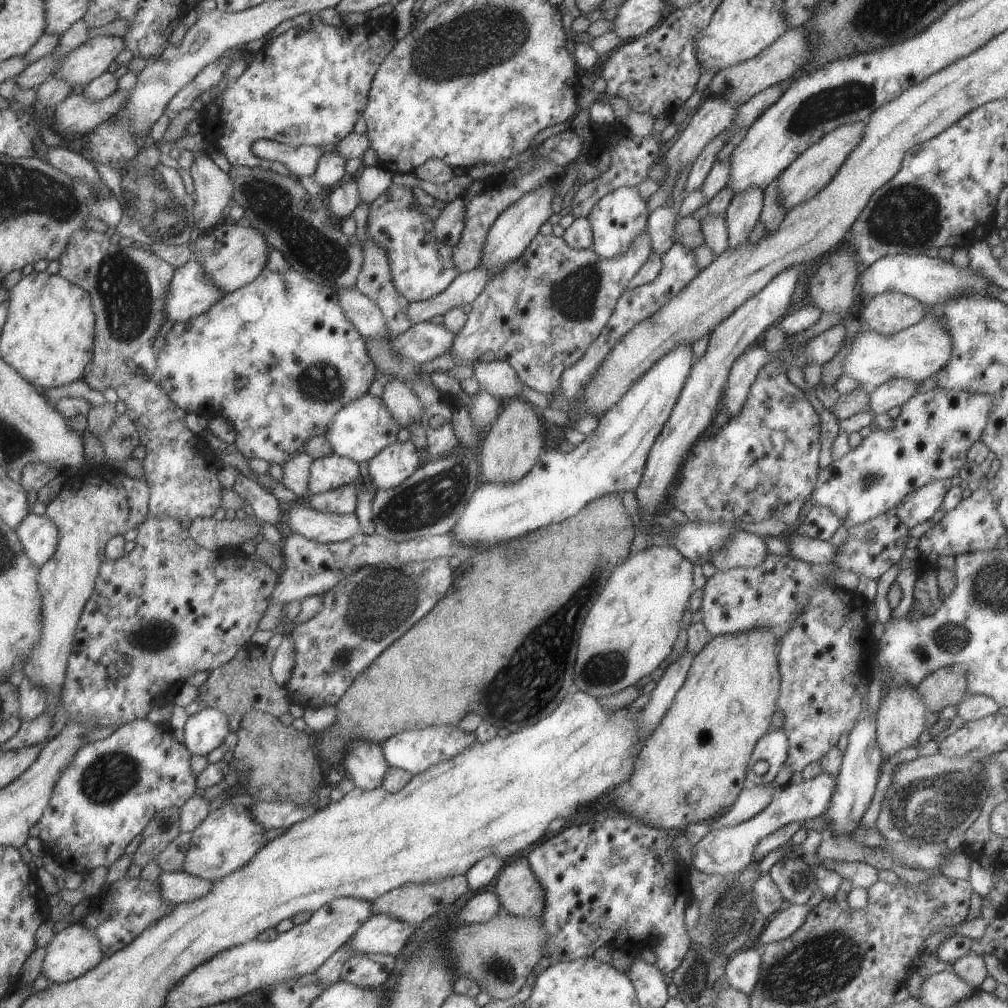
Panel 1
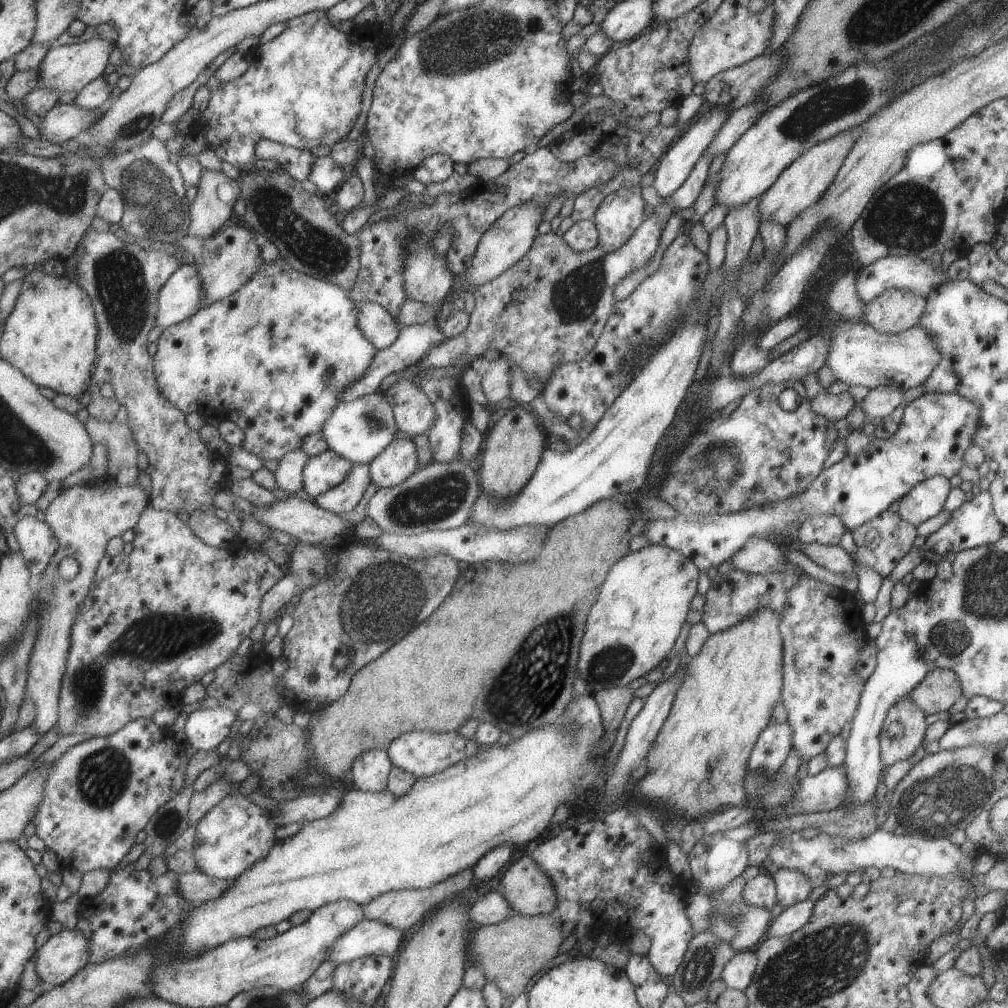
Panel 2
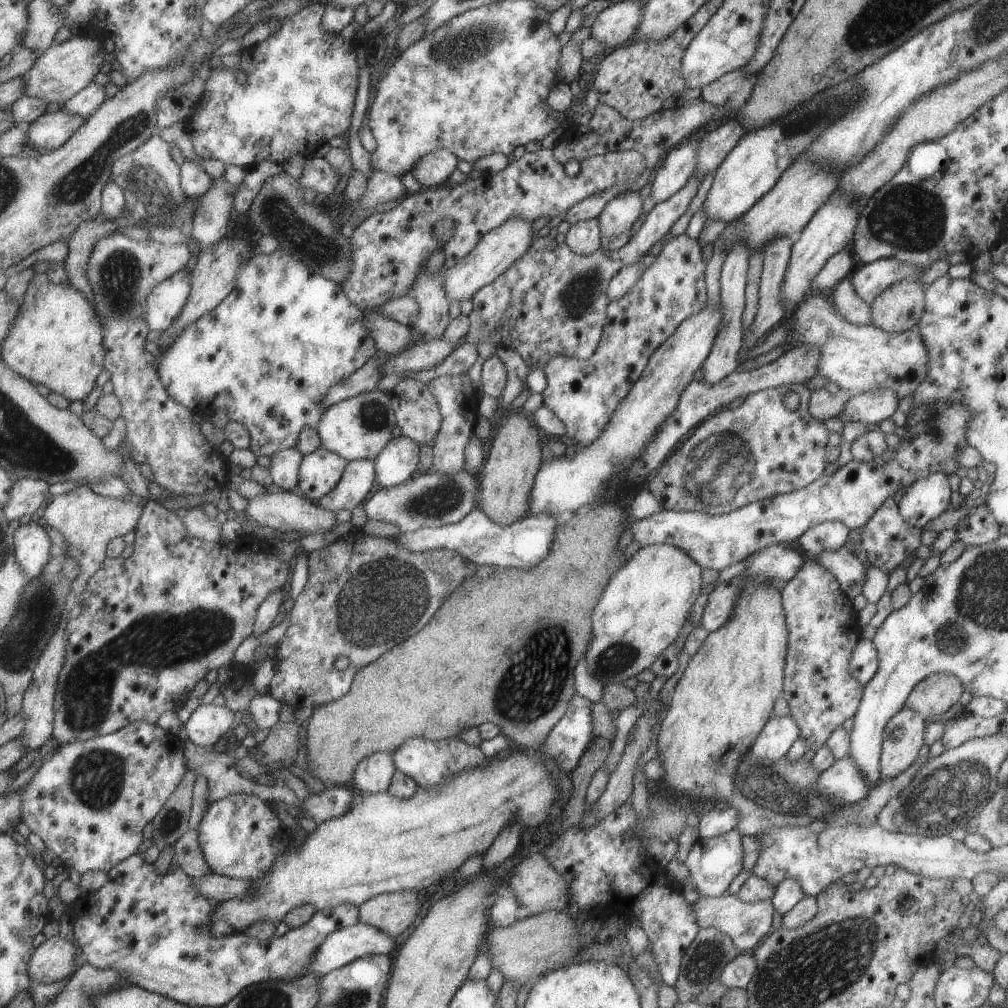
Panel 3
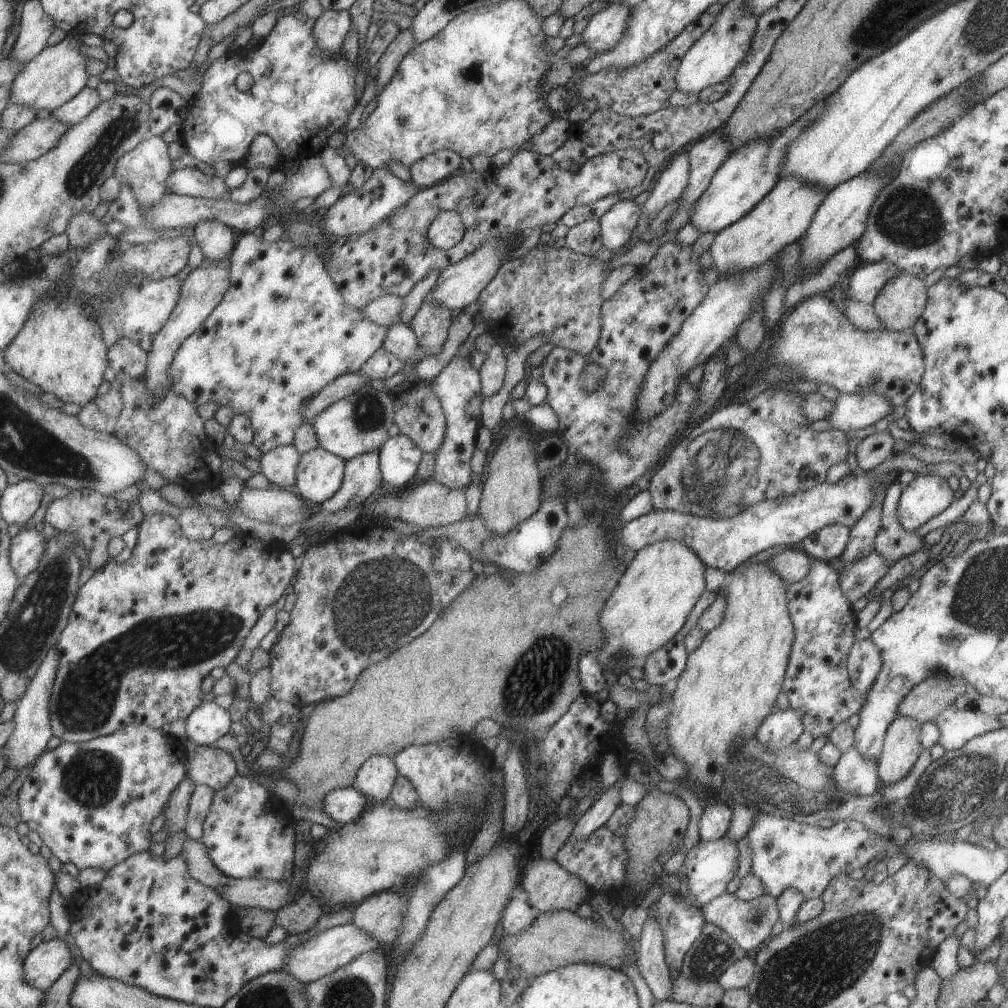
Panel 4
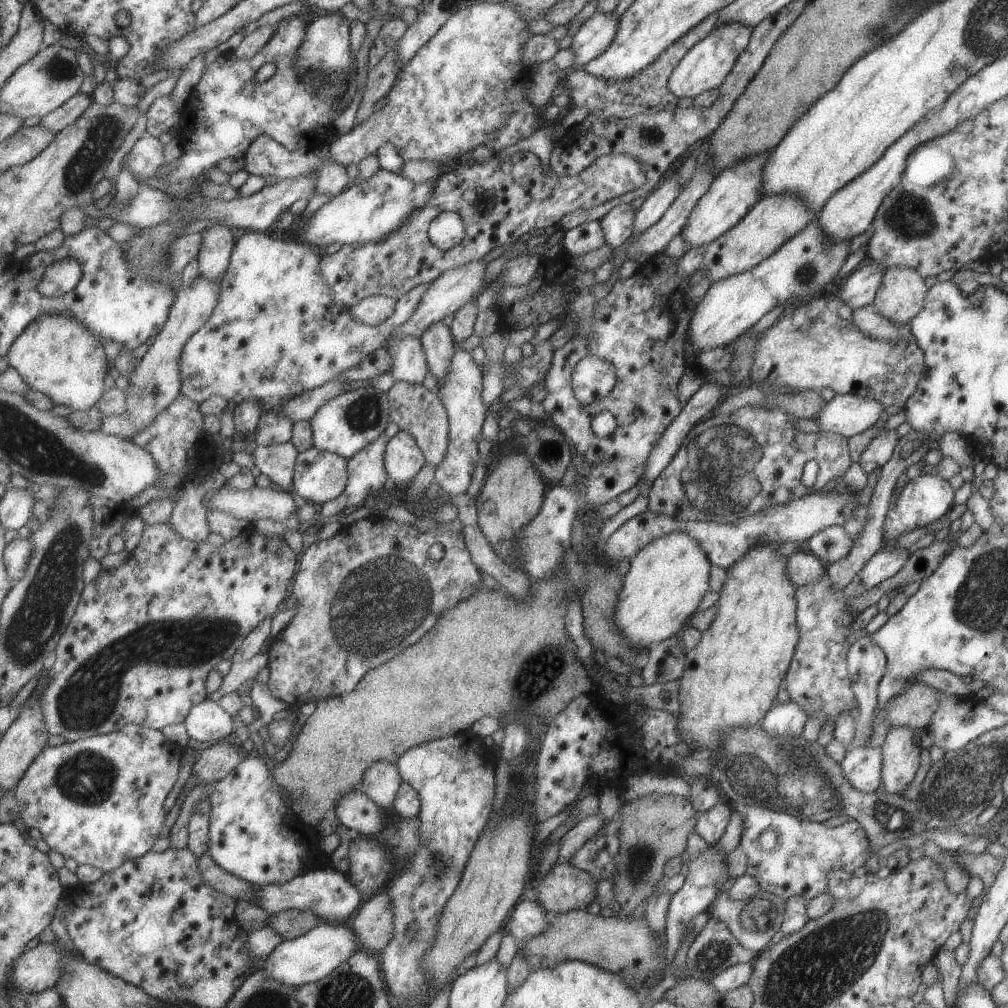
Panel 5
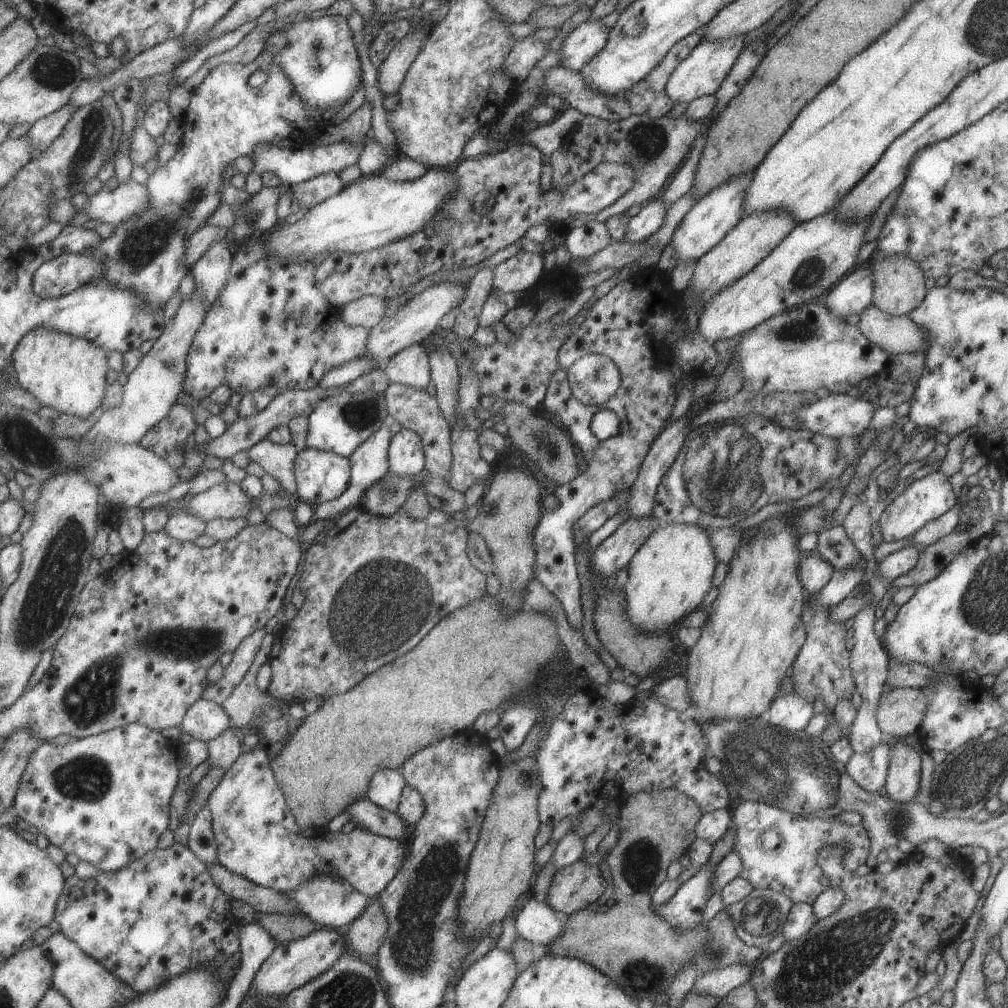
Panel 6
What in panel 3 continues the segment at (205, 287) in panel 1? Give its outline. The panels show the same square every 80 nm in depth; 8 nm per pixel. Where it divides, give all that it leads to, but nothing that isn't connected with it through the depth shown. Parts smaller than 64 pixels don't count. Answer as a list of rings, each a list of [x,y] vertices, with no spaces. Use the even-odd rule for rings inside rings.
[[[182,269],[165,278],[163,282],[157,282],[145,296],[145,324],[149,331],[161,332],[169,328],[177,312],[185,306],[185,300],[189,296],[189,278],[191,273]]]

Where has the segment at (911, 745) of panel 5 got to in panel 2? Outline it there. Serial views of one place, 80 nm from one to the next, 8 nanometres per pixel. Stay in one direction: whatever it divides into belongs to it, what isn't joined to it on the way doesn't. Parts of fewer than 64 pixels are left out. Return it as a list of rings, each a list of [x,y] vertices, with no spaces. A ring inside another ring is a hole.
[[[909,694],[903,696],[901,700],[897,700],[897,702],[887,710],[887,716],[885,716],[885,720],[883,720],[879,732],[880,760],[884,769],[889,768],[889,766],[897,761],[907,760],[907,758],[913,756],[916,749],[921,746],[927,728],[924,718],[923,712],[911,702]]]

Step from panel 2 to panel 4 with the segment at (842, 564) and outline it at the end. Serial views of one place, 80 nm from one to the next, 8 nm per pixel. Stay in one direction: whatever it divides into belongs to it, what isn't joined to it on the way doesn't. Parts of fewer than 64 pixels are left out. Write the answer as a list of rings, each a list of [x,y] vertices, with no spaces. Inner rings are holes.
[[[872,551],[869,555],[859,558],[857,562],[851,562],[847,566],[839,566],[836,572],[840,590],[845,599],[852,603],[868,594],[873,586],[885,576],[887,564],[877,552]]]

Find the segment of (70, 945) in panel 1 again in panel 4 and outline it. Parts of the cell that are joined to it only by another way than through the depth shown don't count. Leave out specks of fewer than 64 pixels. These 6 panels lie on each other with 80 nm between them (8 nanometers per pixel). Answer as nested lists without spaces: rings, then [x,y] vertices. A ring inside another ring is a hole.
[[[59,938],[42,941],[25,956],[25,982],[37,990],[47,991],[71,963],[70,951]]]

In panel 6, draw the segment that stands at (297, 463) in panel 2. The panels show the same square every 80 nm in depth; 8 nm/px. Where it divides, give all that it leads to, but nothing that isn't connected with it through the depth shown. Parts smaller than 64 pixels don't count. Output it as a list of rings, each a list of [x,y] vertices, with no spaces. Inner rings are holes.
[[[262,439],[247,451],[247,458],[259,465],[269,476],[279,480],[282,492],[288,497],[293,497],[297,490],[294,478],[294,461],[297,450],[292,443],[279,445]]]

